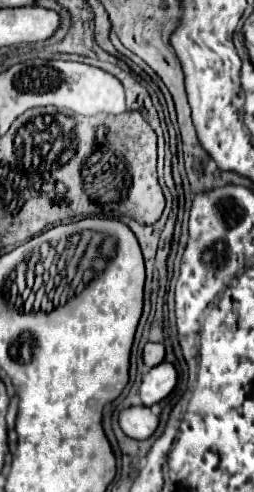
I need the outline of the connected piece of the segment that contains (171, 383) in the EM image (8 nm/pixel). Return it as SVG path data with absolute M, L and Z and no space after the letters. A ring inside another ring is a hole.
M161 362L159 366L151 368L139 386L139 398L143 406L153 406L157 402L161 402L177 384L177 372L173 368L173 364Z

